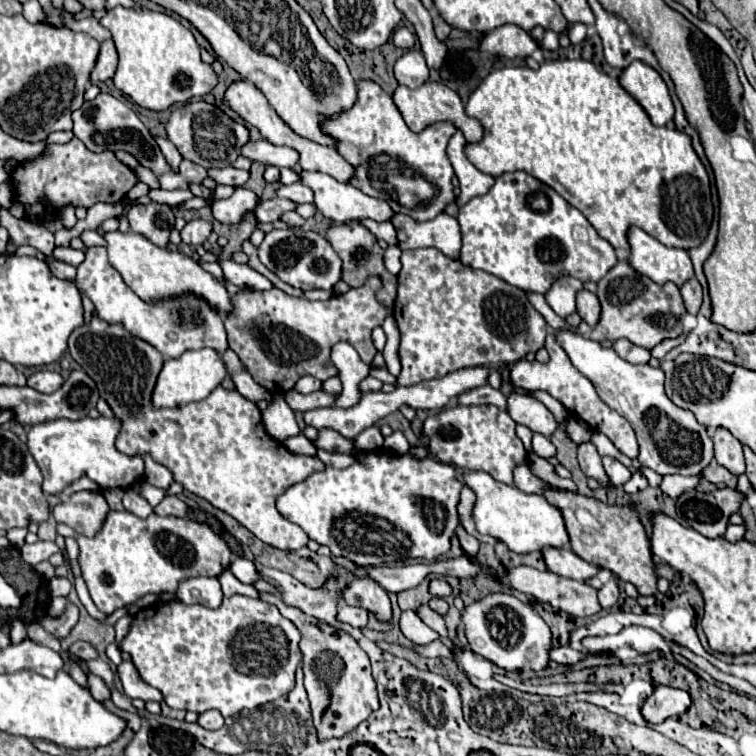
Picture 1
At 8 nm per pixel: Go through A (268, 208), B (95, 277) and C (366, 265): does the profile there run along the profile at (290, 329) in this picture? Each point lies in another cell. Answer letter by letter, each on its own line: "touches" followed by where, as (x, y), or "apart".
A: apart
B: touches (226, 332)
C: touches (378, 291)

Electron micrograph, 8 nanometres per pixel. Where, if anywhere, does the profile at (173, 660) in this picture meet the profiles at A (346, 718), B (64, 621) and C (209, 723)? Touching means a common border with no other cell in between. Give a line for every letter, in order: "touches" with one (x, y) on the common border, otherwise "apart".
A: touches (289, 621)
B: apart
C: touches (214, 709)

